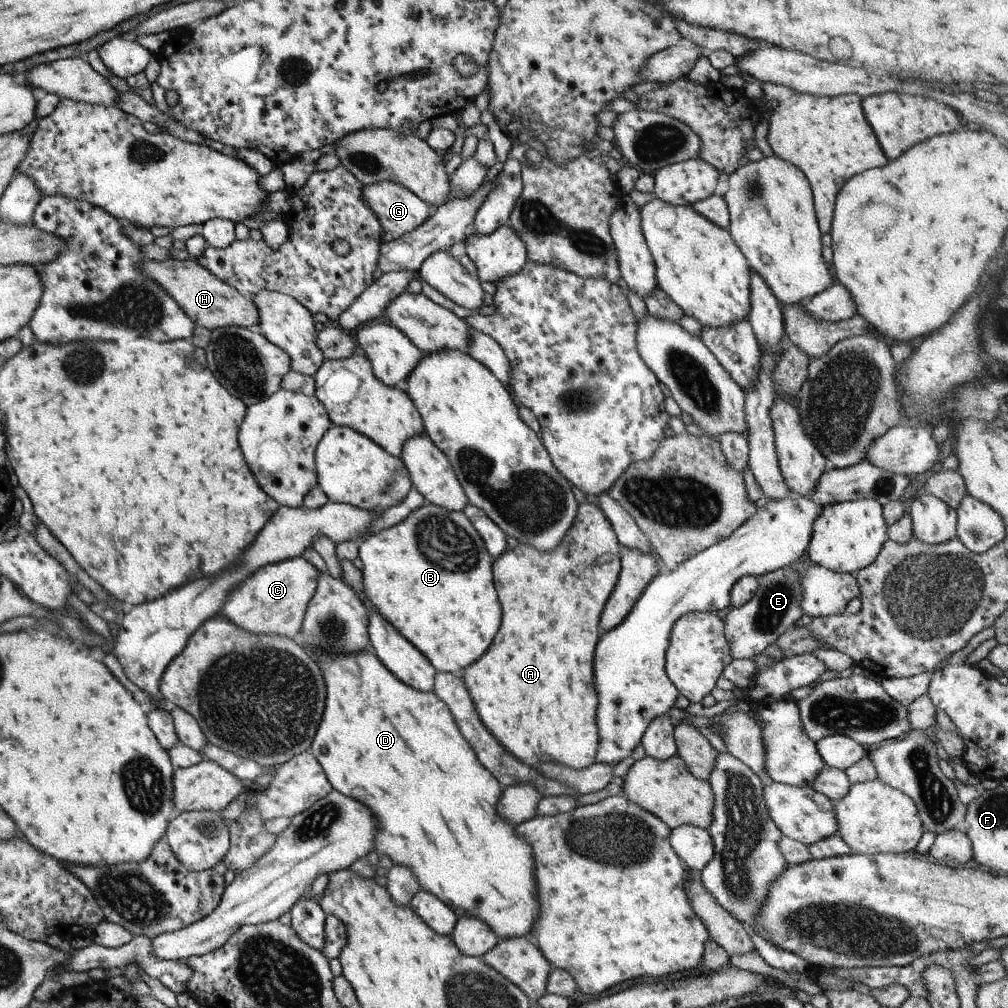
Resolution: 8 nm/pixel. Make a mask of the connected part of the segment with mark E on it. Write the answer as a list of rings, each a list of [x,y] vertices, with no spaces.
[[[800,562],[782,566],[777,570],[759,575],[757,590],[749,602],[743,606],[732,607],[725,616],[724,635],[726,636],[732,659],[752,659],[766,646],[785,632],[803,614],[800,602],[803,589],[800,587]]]

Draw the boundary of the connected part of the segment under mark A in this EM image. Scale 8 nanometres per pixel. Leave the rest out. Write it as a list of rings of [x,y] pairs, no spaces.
[[[585,501],[577,503],[575,518],[572,520],[561,542],[552,551],[541,552],[530,544],[519,543],[512,550],[500,554],[492,562],[492,579],[503,612],[503,620],[501,620],[501,626],[499,626],[491,646],[487,648],[487,652],[479,660],[475,660],[475,664],[466,666],[461,678],[465,680],[464,685],[467,686],[468,695],[473,700],[473,706],[475,706],[475,710],[479,714],[479,720],[483,722],[482,725],[491,730],[492,737],[497,739],[498,743],[502,744],[508,753],[511,753],[519,762],[533,767],[535,770],[537,763],[543,761],[558,762],[577,770],[585,768],[588,764],[594,762],[594,754],[598,743],[595,724],[598,702],[593,688],[591,658],[593,658],[593,648],[595,648],[595,644],[601,636],[598,630],[598,620],[605,601],[615,586],[620,571],[620,547],[616,534],[601,509],[597,504]]]

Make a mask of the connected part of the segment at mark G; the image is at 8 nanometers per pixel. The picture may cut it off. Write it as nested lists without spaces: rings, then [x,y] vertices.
[[[382,180],[379,183],[371,183],[369,186],[362,185],[360,192],[361,200],[371,209],[378,220],[380,227],[390,232],[390,238],[396,239],[406,235],[417,228],[431,213],[432,208],[425,204],[418,196],[410,190],[402,187],[398,182]]]

